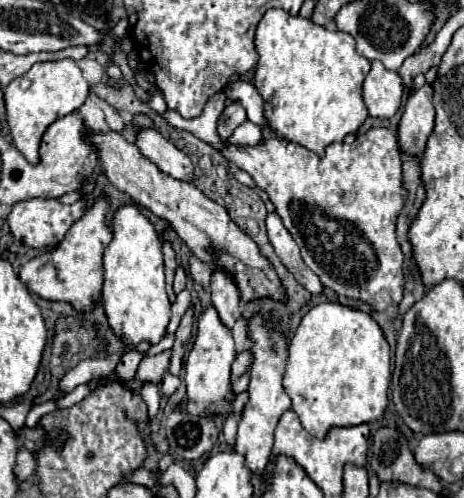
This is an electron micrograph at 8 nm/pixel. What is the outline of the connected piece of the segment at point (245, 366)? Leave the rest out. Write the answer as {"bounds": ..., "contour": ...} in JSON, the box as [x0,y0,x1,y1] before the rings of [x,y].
{"bounds":[231,352,249,394],"contour":[[[241,352],[237,354],[235,362],[233,362],[233,372],[231,372],[231,388],[233,394],[241,394],[247,390],[249,384],[249,352]]]}

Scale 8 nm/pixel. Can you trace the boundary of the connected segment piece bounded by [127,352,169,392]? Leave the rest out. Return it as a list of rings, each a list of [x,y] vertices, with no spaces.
[[[163,352],[163,354],[157,354],[157,356],[145,356],[137,368],[137,376],[135,380],[127,382],[127,386],[137,392],[139,390],[139,384],[149,380],[149,382],[155,382],[159,384],[161,382],[161,376],[167,372],[167,366],[169,366],[169,352]]]

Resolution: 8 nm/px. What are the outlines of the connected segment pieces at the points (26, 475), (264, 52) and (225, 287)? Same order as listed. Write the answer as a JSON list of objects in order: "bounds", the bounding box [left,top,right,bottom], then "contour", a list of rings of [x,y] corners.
[{"bounds":[13,444,35,482],"contour":[[[21,444],[19,454],[17,454],[17,464],[15,464],[15,468],[13,468],[13,474],[15,474],[17,480],[27,482],[33,472],[35,472],[35,458],[33,458],[33,454]]]},{"bounds":[253,10,371,154],"contour":[[[267,10],[257,26],[255,48],[259,62],[255,66],[253,82],[265,98],[265,118],[269,118],[269,128],[281,138],[321,154],[325,146],[341,142],[347,134],[355,134],[369,116],[363,102],[363,80],[371,70],[371,62],[355,50],[355,38],[351,34],[313,24],[301,16],[291,16],[285,10]]]},{"bounds":[211,270,239,326],"contour":[[[215,270],[211,276],[211,300],[225,326],[233,326],[239,318],[239,288],[235,278],[225,270]]]}]

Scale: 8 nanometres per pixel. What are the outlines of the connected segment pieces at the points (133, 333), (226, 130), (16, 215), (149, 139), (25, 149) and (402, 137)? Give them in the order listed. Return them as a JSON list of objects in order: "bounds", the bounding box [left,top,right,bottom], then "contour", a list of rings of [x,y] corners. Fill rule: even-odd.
[{"bounds":[103,204,171,346],"contour":[[[137,204],[117,208],[113,214],[111,232],[113,240],[103,256],[103,306],[109,326],[127,346],[133,346],[141,340],[157,344],[165,336],[171,316],[171,302],[165,292],[161,236]]]},{"bounds":[217,102,247,140],"contour":[[[233,102],[229,104],[223,114],[219,116],[219,124],[217,124],[217,132],[223,140],[227,140],[237,126],[241,126],[243,122],[247,120],[247,114],[245,114],[245,108],[239,104],[239,102]]]},{"bounds":[7,198,85,248],"contour":[[[29,198],[29,200],[21,200],[17,202],[9,216],[7,216],[7,224],[11,234],[15,236],[15,240],[21,240],[25,246],[31,248],[45,248],[45,246],[57,246],[67,230],[85,214],[85,200],[79,200],[71,206],[61,204],[59,200],[43,200],[43,198]]]},{"bounds":[135,128,195,182],"contour":[[[153,128],[139,130],[135,144],[139,146],[145,158],[149,158],[153,164],[159,166],[161,172],[183,182],[193,182],[195,172],[189,156],[179,148],[175,148],[169,140],[165,140],[157,130]]]},{"bounds":[3,60,89,162],"contour":[[[51,60],[51,62],[37,62],[33,68],[15,80],[9,82],[5,88],[3,100],[7,110],[7,126],[11,132],[11,140],[15,148],[29,160],[39,162],[39,142],[43,132],[57,120],[71,112],[77,112],[89,94],[89,84],[81,74],[81,68],[75,60]]]},{"bounds":[397,84,435,156],"contour":[[[423,84],[415,94],[409,96],[405,104],[405,114],[397,126],[399,146],[403,152],[419,156],[425,150],[427,136],[435,126],[435,108],[433,108],[433,88]]]}]

